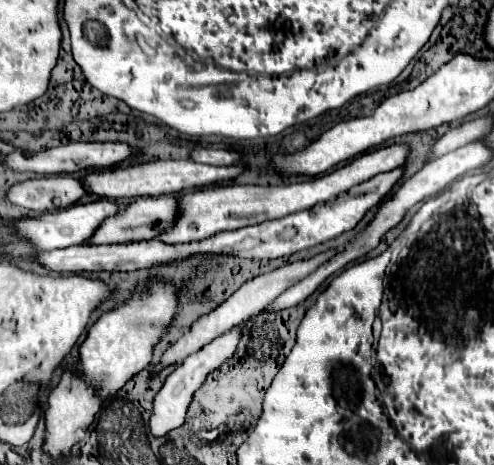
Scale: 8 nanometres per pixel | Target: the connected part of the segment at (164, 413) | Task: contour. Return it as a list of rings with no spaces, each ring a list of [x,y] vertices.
[[[239,325],[239,327],[233,327],[231,331],[223,333],[223,335],[217,337],[215,341],[207,343],[207,345],[205,345],[203,349],[199,349],[197,353],[189,355],[189,357],[183,361],[183,365],[177,367],[177,369],[165,379],[165,385],[161,387],[161,391],[159,391],[157,397],[155,397],[155,407],[153,407],[153,417],[151,417],[151,433],[153,433],[153,435],[165,437],[171,429],[183,425],[183,421],[185,421],[185,411],[187,411],[187,407],[189,407],[189,403],[191,403],[193,393],[201,387],[201,383],[205,381],[205,377],[207,377],[211,371],[219,369],[221,363],[235,353],[235,347],[237,347],[237,343],[239,343],[239,337],[241,337],[241,325]]]

